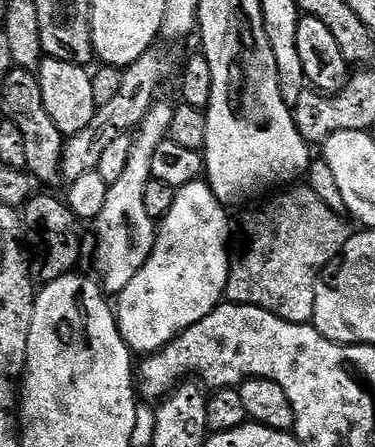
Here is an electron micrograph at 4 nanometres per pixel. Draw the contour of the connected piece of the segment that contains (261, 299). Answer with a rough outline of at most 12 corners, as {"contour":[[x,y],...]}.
{"contour":[[307,184],[244,222],[227,301],[311,323],[350,229]]}

